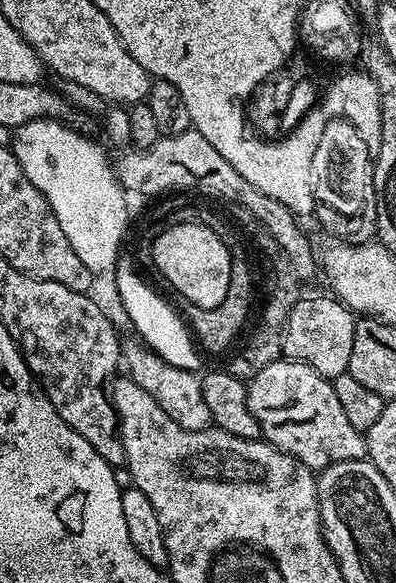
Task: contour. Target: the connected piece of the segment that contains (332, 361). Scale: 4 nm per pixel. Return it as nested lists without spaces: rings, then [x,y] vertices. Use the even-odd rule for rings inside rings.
[[[314,295],[311,299],[302,297],[292,309],[283,330],[282,355],[293,359],[295,363],[308,365],[313,371],[332,381],[338,375],[348,372],[356,315],[337,297],[326,295]]]

